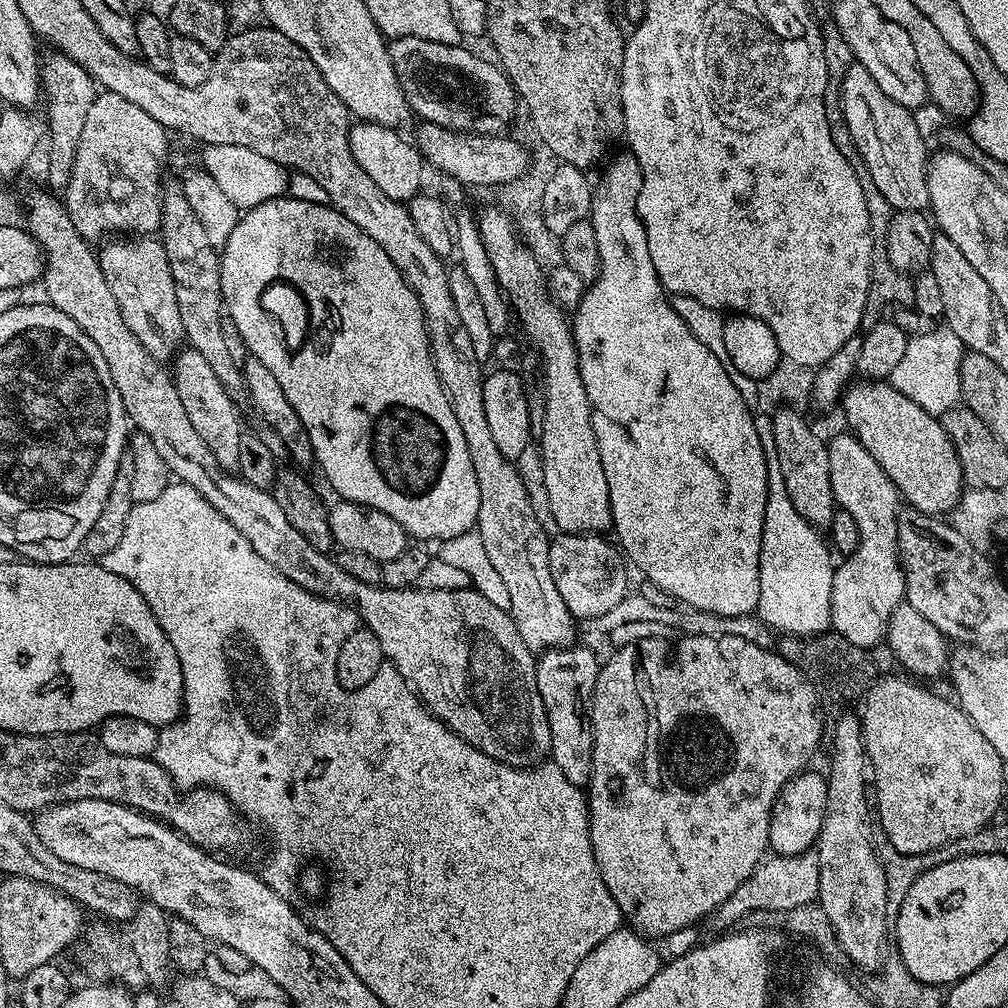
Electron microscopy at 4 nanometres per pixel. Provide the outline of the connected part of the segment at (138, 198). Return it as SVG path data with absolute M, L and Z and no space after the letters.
M101 91L97 95L96 100L90 106L90 110L86 110L86 122L82 125L82 134L78 138L78 150L74 154L74 166L70 174L70 182L67 188L62 192L62 203L64 209L70 214L70 222L74 222L74 226L78 230L78 234L89 242L96 242L99 236L107 237L109 234L140 234L144 226L140 223L140 214L134 210L135 206L144 206L150 208L157 200L162 198L160 191L160 171L164 168L164 155L168 152L168 136L169 133L158 122L154 122L154 118L150 118L150 114L146 114L146 110L142 110L138 106L134 106L134 102L126 102L126 98L122 98L122 94L114 94L113 92Z

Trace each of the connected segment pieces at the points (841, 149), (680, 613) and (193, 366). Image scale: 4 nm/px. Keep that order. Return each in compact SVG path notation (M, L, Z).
M843 118L843 120L832 120L832 125L827 127L827 129L828 136L834 142L837 153L843 156L846 163L854 170L854 174L862 186L862 194L866 198L866 210L870 214L870 230L872 231L871 299L875 303L877 300L880 304L897 304L900 308L911 309L914 302L912 280L905 273L899 272L889 262L888 255L886 254L886 230L890 226L890 218L894 209L890 206L890 202L886 202L886 198L882 198L882 194L878 194L878 186L874 186L874 178L870 174L870 170L866 166L862 154L858 154L858 146L854 146L854 137L850 134L850 126L846 126L846 118Z
M629 594L613 606L606 614L596 616L587 621L586 628L592 632L612 632L615 628L628 628L631 624L665 624L668 628L677 628L677 633L686 636L705 636L706 638L730 638L731 640L745 640L754 642L754 646L775 649L776 637L773 629L760 621L760 617L751 616L723 616L710 614L706 610L698 610L687 606L676 606L676 609L667 608L664 604L655 604L648 596Z
M188 346L175 357L170 375L178 390L178 398L182 398L186 418L190 418L190 426L198 430L198 438L202 438L202 442L210 446L210 454L214 454L221 468L239 469L238 442L242 427L240 428L240 416L236 413L237 401L223 388L222 382L214 374L213 367L202 358L198 350Z

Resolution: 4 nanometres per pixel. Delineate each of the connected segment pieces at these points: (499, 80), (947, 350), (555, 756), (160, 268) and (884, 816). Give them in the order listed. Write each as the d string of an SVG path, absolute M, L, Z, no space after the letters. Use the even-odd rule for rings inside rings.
M398 36L388 44L388 53L392 59L392 65L396 71L398 82L404 91L404 97L407 98L409 105L416 108L424 115L425 121L433 124L440 124L445 129L455 130L458 133L467 133L470 126L468 123L473 120L476 126L484 120L484 112L476 108L480 100L476 95L481 92L484 100L490 107L496 108L497 129L504 130L508 123L516 116L516 104L518 106L518 97L515 88L512 87L512 81L499 66L484 64L480 68L480 60L472 56L468 60L468 80L472 85L469 86L466 81L460 80L455 84L452 81L452 68L448 65L449 45L435 44L429 40L419 40L413 36Z
M947 326L939 327L920 332L909 339L902 359L898 361L898 366L894 366L890 377L890 383L899 392L906 394L910 402L918 402L922 410L937 418L961 403L960 367L966 351L958 334L951 332Z
M565 646L563 648L547 649L537 659L536 662L536 681L538 682L538 694L542 694L542 706L546 710L546 718L550 722L550 738L552 739L552 750L550 753L551 763L558 766L558 770L562 770L562 774L566 774L566 778L570 778L570 782L577 786L587 785L590 774L592 773L592 729L590 727L589 717L586 715L586 705L592 699L592 692L596 689L596 679L600 673L601 661L596 660L596 656L588 648L576 648L577 646Z
M144 238L109 239L107 241L109 244L98 252L100 269L106 278L106 286L110 286L110 294L114 294L114 302L118 302L118 310L122 310L122 322L126 322L126 326L131 327L130 331L133 332L134 338L138 338L138 342L146 346L146 350L155 360L168 362L181 351L186 340L184 330L180 326L182 319L178 312L174 278L171 277L172 260L167 250L158 241L140 239Z
M884 681L884 683L880 684L879 687L876 687L875 691L872 692L871 700L868 700L868 709L866 713L866 720L864 721L864 725L861 727L863 732L863 739L864 739L864 751L867 753L867 763L870 765L870 780L873 784L876 783L876 808L880 811L880 828L884 831L884 836L888 839L887 847L891 849L893 852L900 852L904 856L909 856L910 854L923 854L924 852L934 851L938 846L942 846L943 844L948 844L952 840L957 840L958 838L962 838L966 834L974 834L974 830L978 830L979 828L985 827L993 819L992 816L995 814L996 811L1000 808L1000 799L1004 796L1004 768L1006 768L1006 762L1001 756L998 754L998 750L994 750L993 746L991 746L990 742L986 740L979 732L978 727L974 726L973 722L969 719L969 716L963 711L957 703L954 703L952 700L951 702L940 697L935 691L929 690L927 687L924 687L922 690L922 710L920 708L910 708L910 706L904 706L904 704L918 704L920 700L916 698L916 700L910 700L910 698L914 698L914 694L918 694L918 692L914 692L912 690L912 685L914 684L913 681L909 682L908 684L901 684L899 681Z

